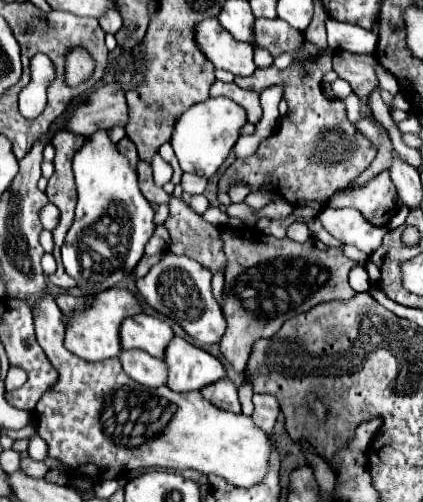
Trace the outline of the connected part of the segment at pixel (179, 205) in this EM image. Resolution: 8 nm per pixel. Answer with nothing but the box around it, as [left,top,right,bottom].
[166,195,224,273]

